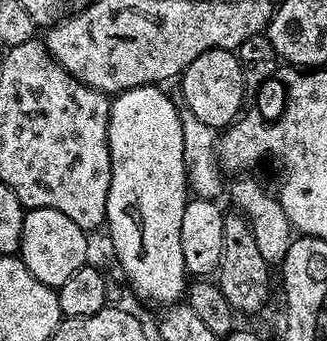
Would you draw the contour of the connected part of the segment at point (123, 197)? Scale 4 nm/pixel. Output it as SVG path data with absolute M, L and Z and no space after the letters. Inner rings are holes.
M154 86L127 88L112 101L110 109L111 186L105 219L113 252L129 279L129 284L145 300L162 306L178 303L187 292L187 273L183 262L181 227L187 203L185 147L182 117L177 108Z

